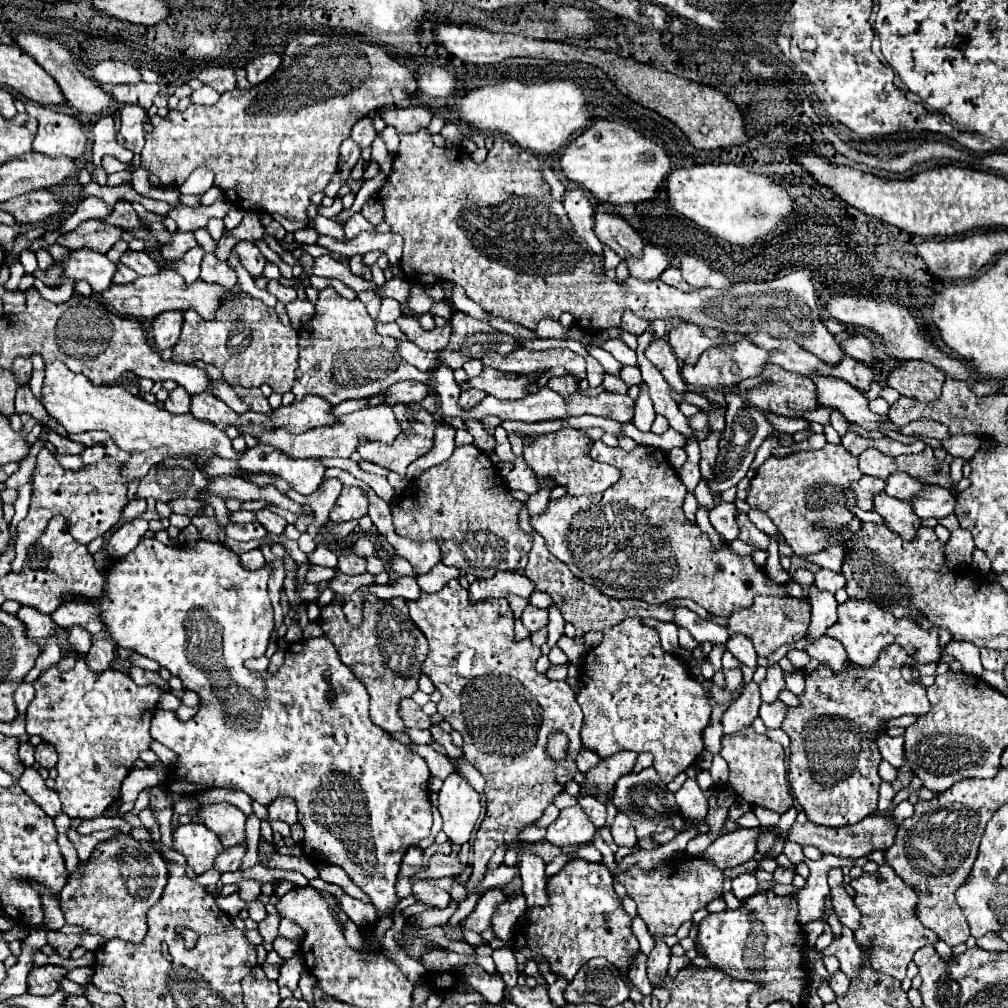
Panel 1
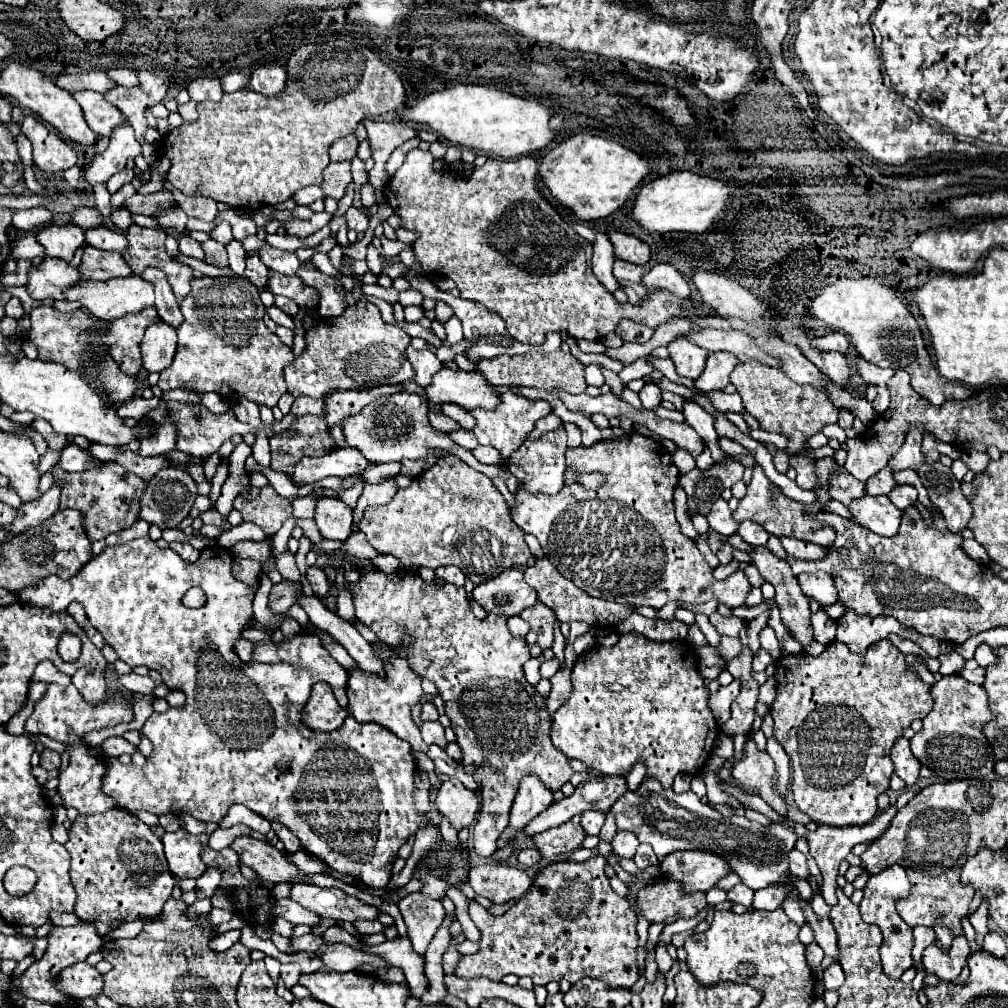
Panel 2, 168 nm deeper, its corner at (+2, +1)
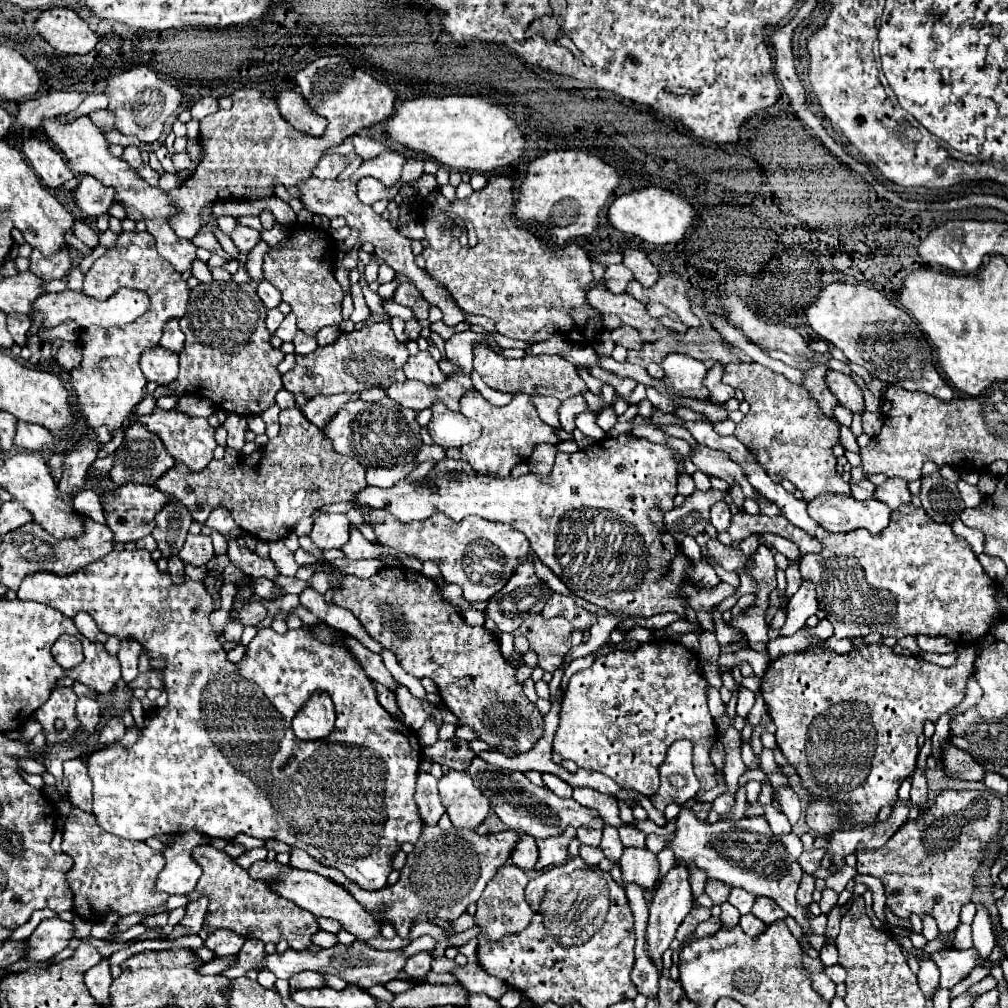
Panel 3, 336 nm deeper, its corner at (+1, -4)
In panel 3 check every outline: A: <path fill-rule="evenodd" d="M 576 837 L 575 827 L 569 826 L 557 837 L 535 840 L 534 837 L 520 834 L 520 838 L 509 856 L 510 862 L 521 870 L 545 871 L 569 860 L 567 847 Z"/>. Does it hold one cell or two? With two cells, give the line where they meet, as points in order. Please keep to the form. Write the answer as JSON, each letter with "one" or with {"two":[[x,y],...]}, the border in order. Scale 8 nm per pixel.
{"A":{"two":[[536,840],[537,858],[533,868]]}}

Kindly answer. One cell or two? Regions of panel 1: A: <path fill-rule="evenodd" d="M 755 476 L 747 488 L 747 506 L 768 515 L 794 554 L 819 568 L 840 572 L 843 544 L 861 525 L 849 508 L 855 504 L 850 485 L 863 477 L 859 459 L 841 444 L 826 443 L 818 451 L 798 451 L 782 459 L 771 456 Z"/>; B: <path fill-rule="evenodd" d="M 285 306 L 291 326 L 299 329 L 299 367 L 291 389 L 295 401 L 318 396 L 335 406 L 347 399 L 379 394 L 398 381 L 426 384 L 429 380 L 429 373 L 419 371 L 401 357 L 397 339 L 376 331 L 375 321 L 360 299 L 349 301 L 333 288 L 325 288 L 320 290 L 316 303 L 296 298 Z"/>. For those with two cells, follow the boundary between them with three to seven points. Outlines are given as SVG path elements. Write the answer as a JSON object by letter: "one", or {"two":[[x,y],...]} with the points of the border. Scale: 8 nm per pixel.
{"A":{"two":[[842,544],[832,544],[819,551],[800,555]]},"B":{"two":[[315,303],[313,317],[299,329]]}}

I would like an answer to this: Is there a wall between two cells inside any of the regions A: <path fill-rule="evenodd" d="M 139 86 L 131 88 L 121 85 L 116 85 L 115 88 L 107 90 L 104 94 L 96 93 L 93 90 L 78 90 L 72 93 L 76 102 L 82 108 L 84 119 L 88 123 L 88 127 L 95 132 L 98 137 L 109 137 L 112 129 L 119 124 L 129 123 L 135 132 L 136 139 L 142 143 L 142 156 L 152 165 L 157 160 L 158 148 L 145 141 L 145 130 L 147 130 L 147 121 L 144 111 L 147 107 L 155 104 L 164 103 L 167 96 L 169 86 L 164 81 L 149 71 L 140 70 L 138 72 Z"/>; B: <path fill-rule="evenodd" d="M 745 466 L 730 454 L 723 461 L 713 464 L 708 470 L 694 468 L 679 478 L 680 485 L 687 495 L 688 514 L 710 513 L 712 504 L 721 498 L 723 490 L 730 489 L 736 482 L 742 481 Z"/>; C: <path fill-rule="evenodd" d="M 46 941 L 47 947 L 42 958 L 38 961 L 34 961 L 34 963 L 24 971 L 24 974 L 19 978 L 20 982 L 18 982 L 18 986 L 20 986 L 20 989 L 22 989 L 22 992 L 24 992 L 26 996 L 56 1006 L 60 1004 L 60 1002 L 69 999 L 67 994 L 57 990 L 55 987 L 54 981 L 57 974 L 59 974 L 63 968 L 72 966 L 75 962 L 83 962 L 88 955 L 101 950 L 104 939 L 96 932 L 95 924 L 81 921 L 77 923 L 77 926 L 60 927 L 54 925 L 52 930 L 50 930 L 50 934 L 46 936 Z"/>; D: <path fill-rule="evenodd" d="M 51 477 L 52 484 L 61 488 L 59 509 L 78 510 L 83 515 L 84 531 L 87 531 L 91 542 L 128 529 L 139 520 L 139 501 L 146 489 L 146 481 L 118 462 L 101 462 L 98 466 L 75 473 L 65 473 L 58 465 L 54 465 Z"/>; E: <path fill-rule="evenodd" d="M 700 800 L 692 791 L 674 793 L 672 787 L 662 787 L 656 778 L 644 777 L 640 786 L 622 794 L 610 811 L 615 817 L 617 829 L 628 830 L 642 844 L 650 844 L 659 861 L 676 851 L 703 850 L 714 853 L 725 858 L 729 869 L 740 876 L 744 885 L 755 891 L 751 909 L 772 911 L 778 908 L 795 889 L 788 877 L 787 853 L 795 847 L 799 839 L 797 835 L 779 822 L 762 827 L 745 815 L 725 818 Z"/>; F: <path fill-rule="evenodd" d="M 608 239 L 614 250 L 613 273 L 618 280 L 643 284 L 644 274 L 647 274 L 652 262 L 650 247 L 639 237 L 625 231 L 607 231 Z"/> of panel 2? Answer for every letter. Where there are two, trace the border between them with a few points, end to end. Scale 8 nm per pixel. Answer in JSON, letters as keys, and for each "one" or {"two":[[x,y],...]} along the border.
{"A":{"two":[[104,94],[103,96],[124,116],[127,122]]},"B":"one","C":"one","D":"one","E":{"two":[[755,891],[766,885],[784,883],[789,892]]},"F":{"two":[[615,258],[617,257],[636,264],[649,265]]}}

